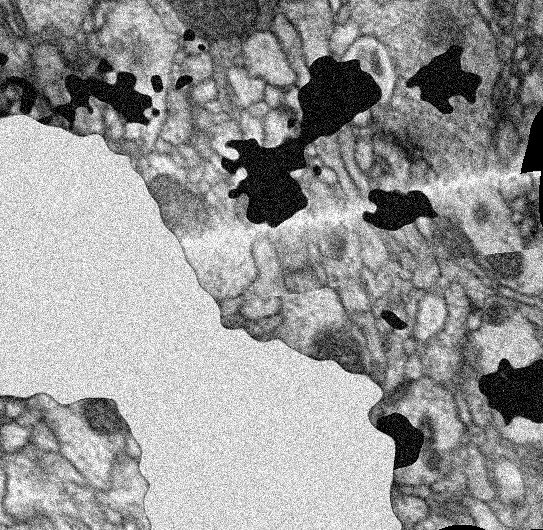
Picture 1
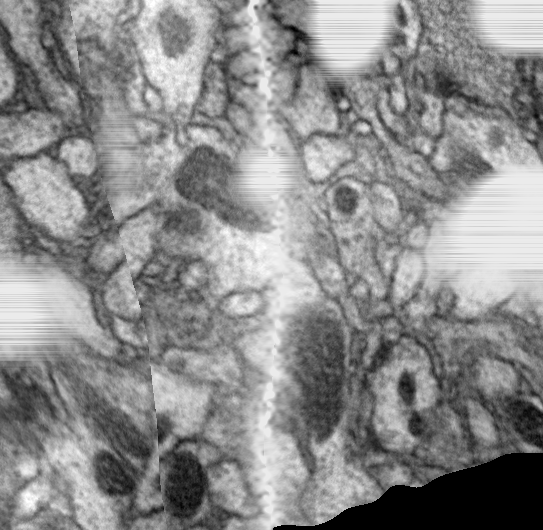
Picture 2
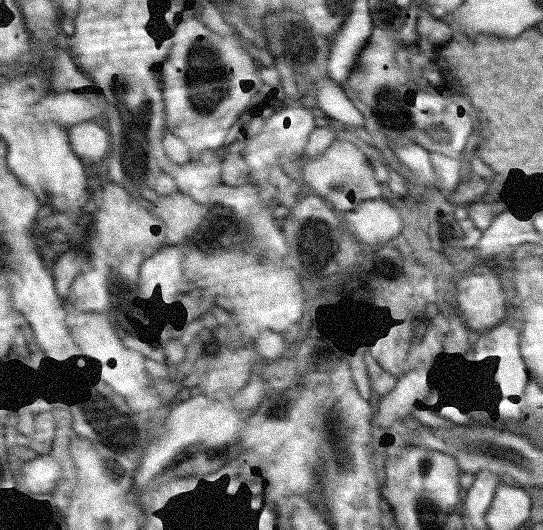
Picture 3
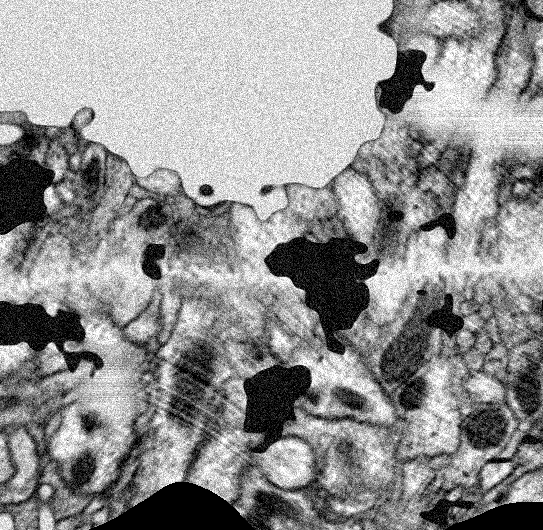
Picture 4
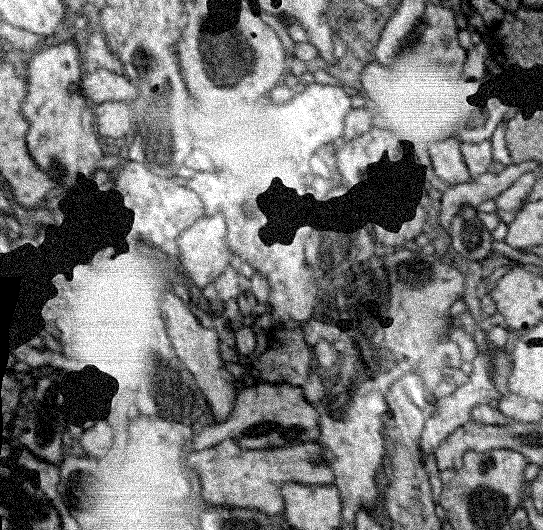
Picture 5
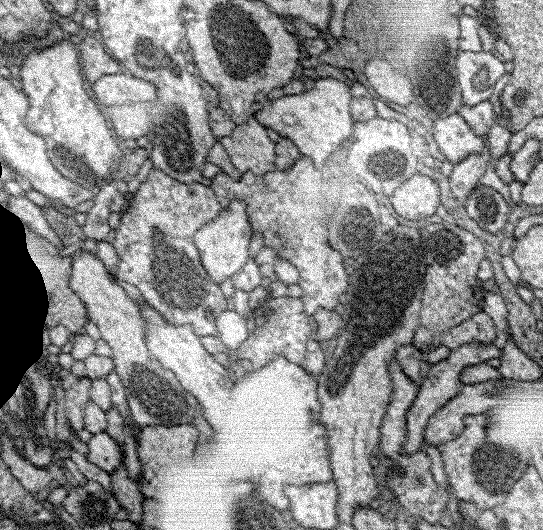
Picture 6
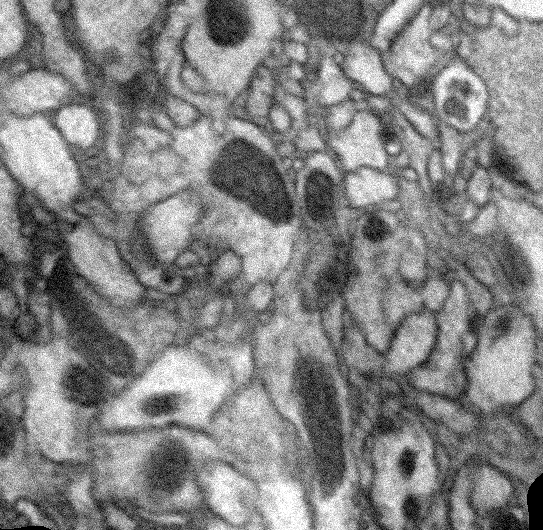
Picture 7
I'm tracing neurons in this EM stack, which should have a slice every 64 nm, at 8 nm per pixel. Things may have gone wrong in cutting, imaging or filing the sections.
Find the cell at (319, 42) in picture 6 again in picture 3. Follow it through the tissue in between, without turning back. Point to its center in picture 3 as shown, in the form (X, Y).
(271, 76)

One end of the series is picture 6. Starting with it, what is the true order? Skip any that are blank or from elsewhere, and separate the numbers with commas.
6, 5, 3, 4, 7, 2, 1

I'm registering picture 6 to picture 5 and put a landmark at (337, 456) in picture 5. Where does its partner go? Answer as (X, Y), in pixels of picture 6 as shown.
(330, 444)

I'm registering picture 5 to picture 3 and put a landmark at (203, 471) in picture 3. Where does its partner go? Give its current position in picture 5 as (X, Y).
(266, 450)

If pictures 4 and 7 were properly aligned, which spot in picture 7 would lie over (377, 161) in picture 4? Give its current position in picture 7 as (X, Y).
(151, 183)

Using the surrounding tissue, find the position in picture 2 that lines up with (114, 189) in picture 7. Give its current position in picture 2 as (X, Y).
(92, 246)

